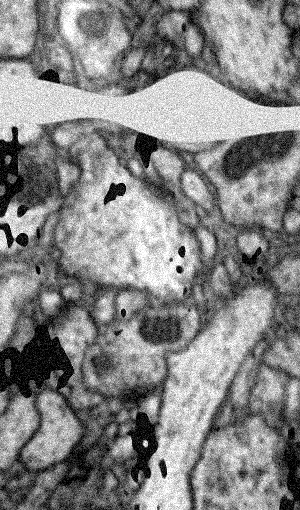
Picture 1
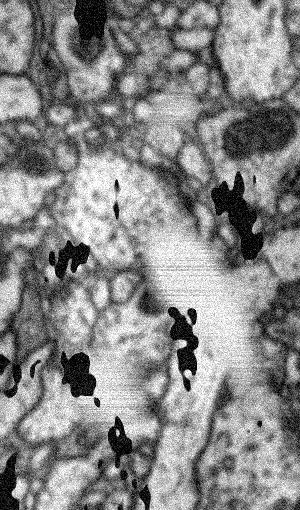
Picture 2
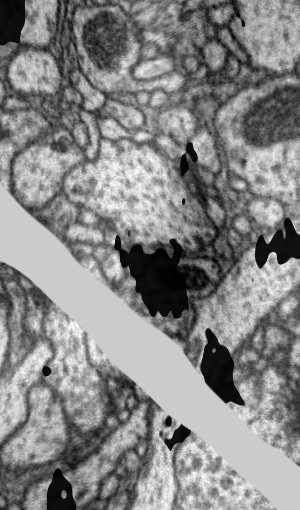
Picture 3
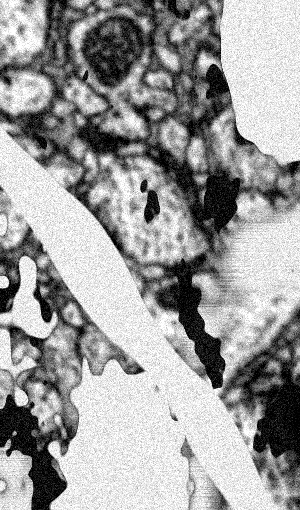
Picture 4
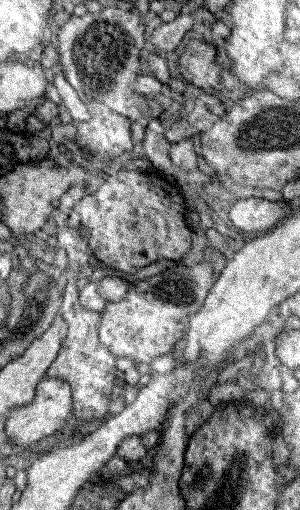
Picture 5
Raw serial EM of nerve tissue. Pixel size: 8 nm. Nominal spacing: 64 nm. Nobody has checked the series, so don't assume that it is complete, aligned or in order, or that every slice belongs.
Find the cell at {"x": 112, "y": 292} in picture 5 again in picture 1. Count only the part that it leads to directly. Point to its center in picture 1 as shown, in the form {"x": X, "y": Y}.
{"x": 128, "y": 303}

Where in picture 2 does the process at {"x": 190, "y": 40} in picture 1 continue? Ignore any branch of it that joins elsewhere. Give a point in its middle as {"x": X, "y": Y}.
{"x": 199, "y": 77}

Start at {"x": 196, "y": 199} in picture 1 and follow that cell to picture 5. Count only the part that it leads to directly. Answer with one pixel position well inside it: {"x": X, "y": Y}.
{"x": 184, "y": 154}

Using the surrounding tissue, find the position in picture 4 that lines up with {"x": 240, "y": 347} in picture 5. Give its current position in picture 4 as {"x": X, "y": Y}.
{"x": 280, "y": 334}

